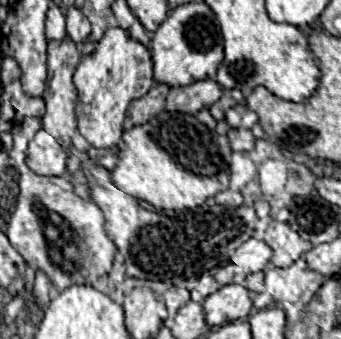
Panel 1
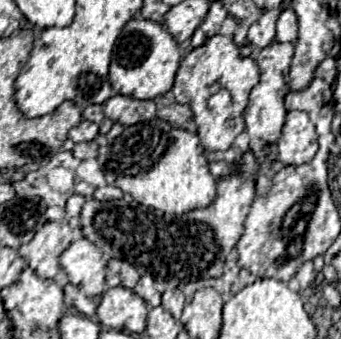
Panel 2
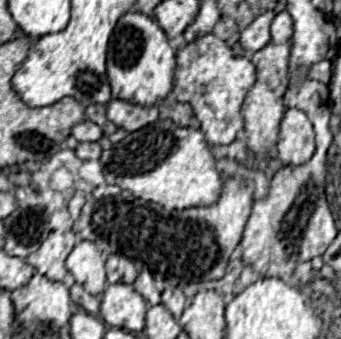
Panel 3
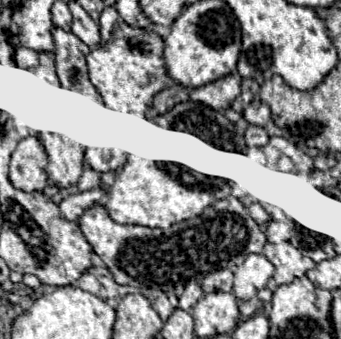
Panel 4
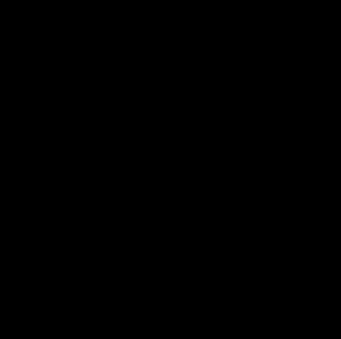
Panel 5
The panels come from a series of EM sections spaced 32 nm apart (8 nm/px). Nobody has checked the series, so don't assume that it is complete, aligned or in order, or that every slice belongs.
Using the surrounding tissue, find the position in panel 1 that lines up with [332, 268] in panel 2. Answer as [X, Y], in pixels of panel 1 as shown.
[16, 276]

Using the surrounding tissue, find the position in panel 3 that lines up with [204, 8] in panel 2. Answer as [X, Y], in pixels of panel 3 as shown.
[195, 8]

